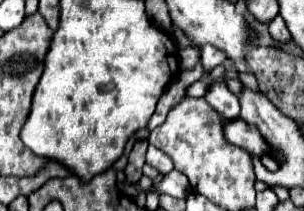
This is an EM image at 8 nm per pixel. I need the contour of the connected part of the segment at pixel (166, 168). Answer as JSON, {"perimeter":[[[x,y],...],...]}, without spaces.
{"perimeter":[[[151,144],[146,152],[146,163],[157,169],[161,174],[169,174],[173,170],[171,158]]]}

